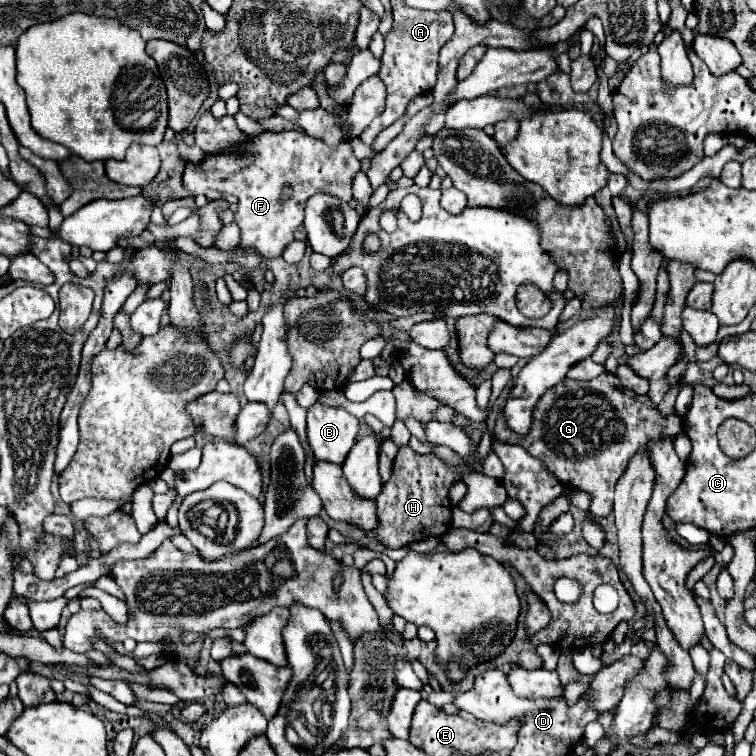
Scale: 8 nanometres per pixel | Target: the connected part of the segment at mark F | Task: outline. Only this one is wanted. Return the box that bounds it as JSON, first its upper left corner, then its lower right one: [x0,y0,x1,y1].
[183,131,361,259]

